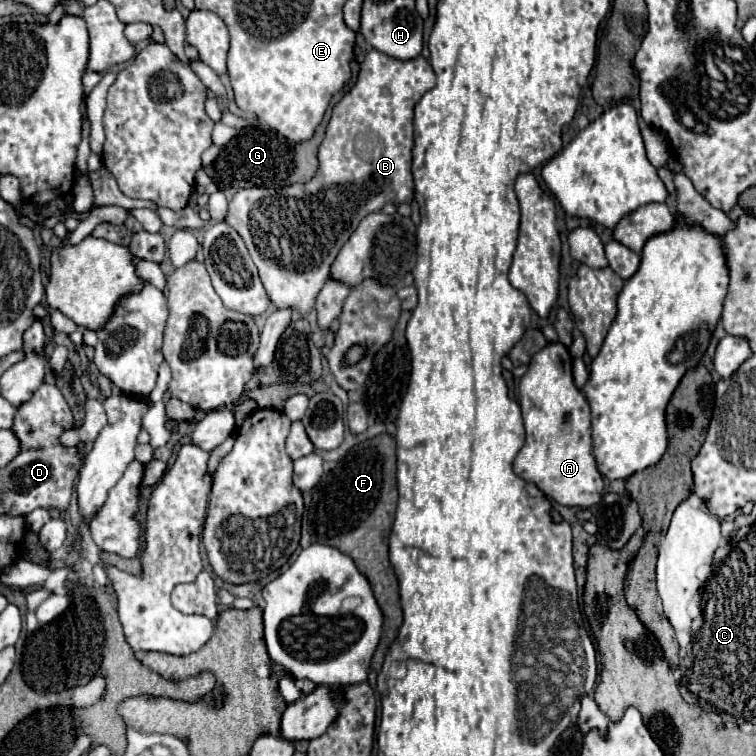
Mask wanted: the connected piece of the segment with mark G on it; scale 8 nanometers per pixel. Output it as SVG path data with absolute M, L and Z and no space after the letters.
M338 93L331 99L330 105L325 112L321 126L317 128L315 136L307 142L287 142L283 136L277 136L275 130L269 128L261 128L261 126L251 126L251 128L243 128L239 136L235 136L229 144L223 146L223 152L217 156L217 168L213 162L213 180L217 182L219 188L251 188L251 186L265 186L265 188L283 188L289 184L303 184L309 182L317 168L319 168L319 160L317 160L317 150L325 138L325 128L329 124L331 111L335 104L342 98L342 93Z

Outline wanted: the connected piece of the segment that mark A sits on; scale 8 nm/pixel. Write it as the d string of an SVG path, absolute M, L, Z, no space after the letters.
M561 342L547 344L533 354L529 370L519 382L519 404L527 440L513 462L513 472L539 486L549 500L589 508L601 500L605 482L593 456L589 402L573 382L571 360L569 350Z

